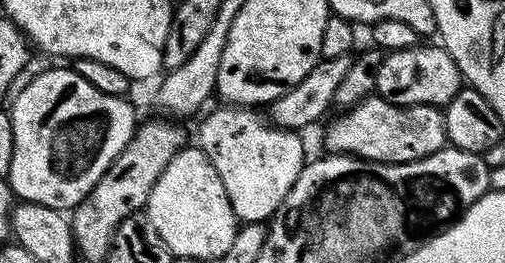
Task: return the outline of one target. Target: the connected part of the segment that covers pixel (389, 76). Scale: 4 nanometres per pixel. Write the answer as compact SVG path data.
M418 44L402 50L390 50L377 69L376 97L396 106L435 106L444 108L463 88L463 79L455 60L444 46Z

